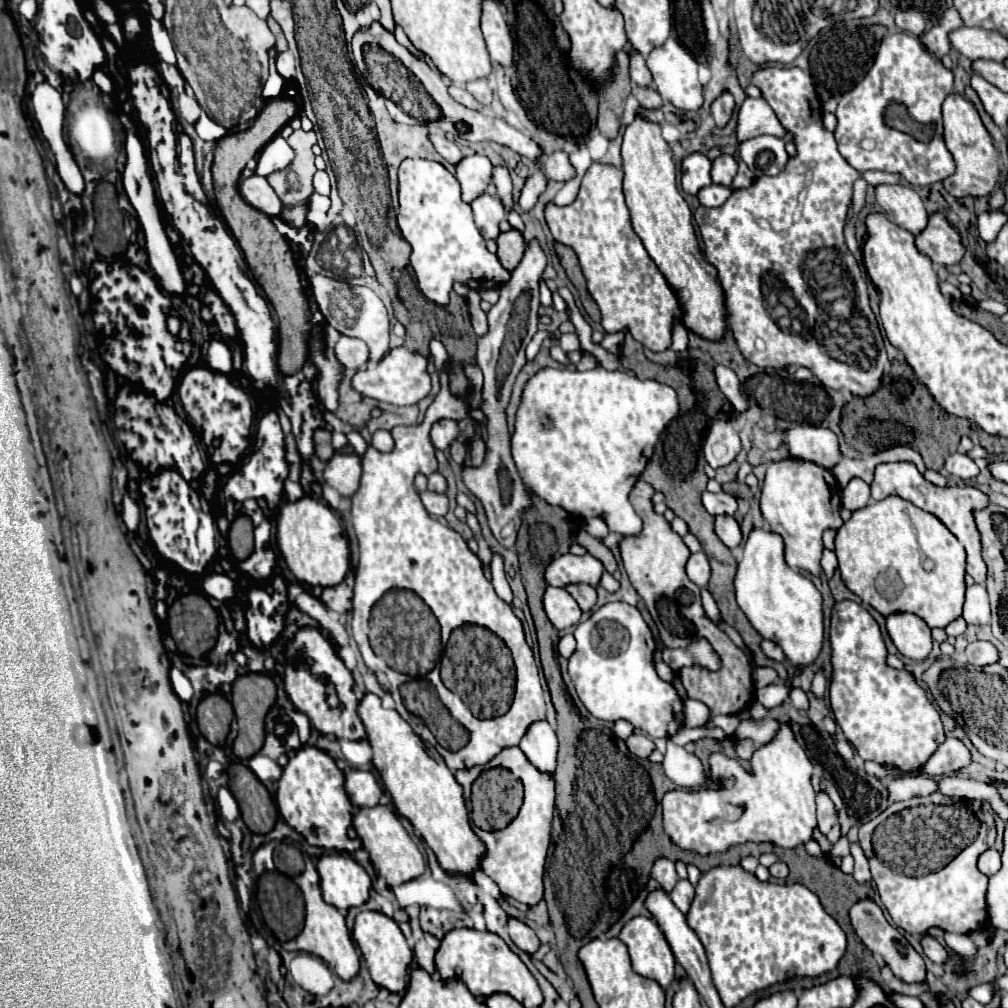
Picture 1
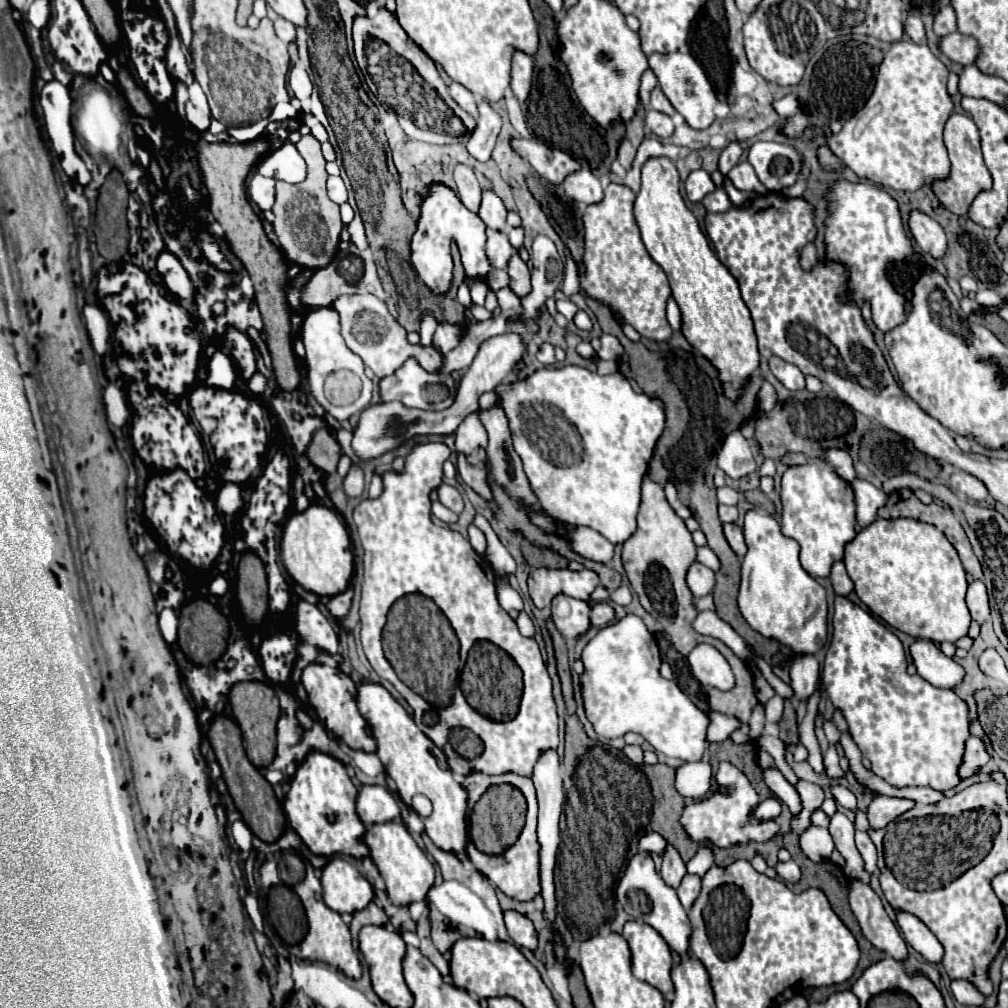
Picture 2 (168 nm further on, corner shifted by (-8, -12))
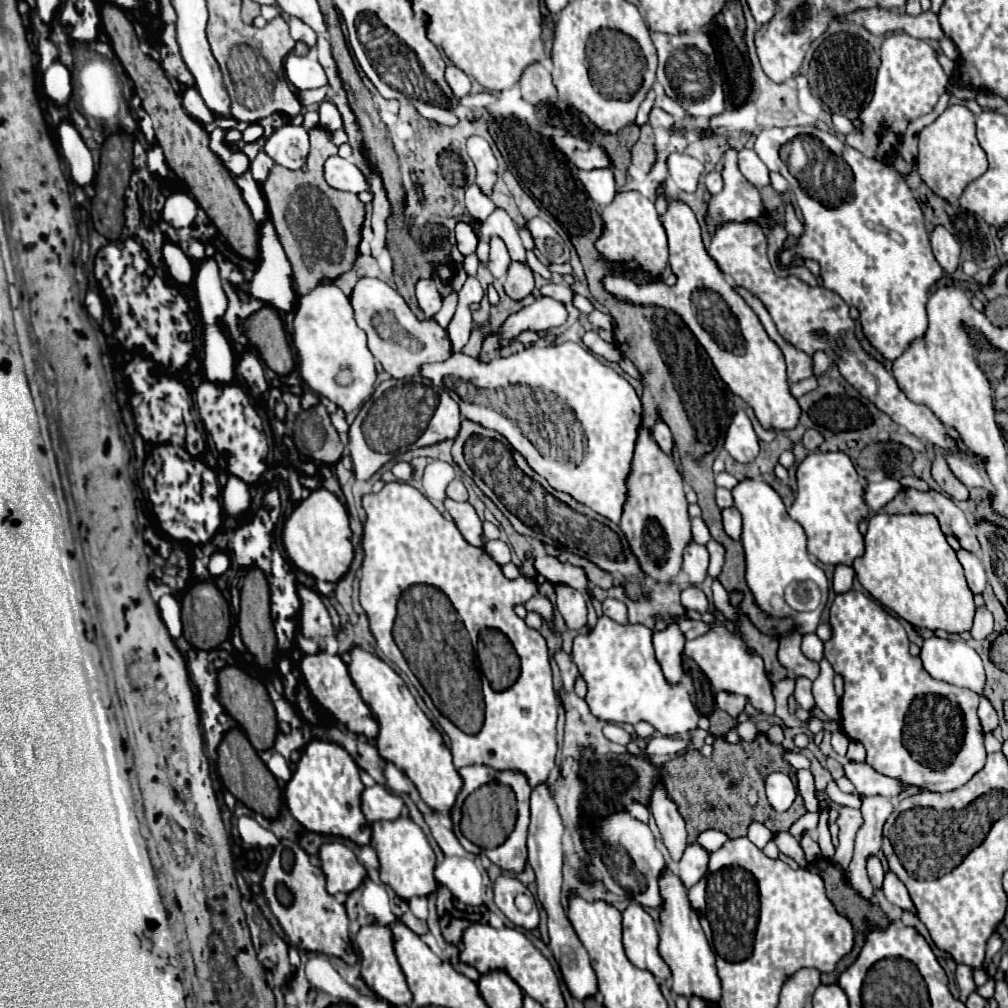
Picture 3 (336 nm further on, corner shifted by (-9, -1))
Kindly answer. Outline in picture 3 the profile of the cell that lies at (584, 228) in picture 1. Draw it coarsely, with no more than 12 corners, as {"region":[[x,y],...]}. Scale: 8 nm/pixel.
{"region":[[616,192],[600,212],[598,254],[618,270],[668,266],[654,204]]}

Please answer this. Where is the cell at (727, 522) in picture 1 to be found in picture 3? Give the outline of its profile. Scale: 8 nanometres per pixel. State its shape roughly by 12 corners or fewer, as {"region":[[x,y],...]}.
{"region":[[732,506],[722,510],[724,530],[730,538],[740,540],[742,518]]}

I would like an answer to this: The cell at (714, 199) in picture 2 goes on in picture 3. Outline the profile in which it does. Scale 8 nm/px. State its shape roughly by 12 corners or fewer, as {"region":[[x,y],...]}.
{"region":[[708,172],[704,186],[712,196],[722,192],[720,172]]}

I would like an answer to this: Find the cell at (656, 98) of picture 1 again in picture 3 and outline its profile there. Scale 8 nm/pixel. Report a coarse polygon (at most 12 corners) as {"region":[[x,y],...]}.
{"region":[[652,108],[650,126],[670,128],[674,118],[662,108]]}

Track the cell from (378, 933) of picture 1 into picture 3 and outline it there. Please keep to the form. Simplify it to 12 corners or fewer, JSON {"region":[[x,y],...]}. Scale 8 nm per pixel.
{"region":[[388,924],[356,934],[364,982],[394,1006],[412,992]]}

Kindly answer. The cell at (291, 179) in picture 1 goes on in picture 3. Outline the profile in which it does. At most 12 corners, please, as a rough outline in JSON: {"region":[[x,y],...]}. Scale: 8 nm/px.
{"region":[[308,134],[298,172],[262,186],[298,294],[350,270],[364,204],[324,180],[338,152]]}

